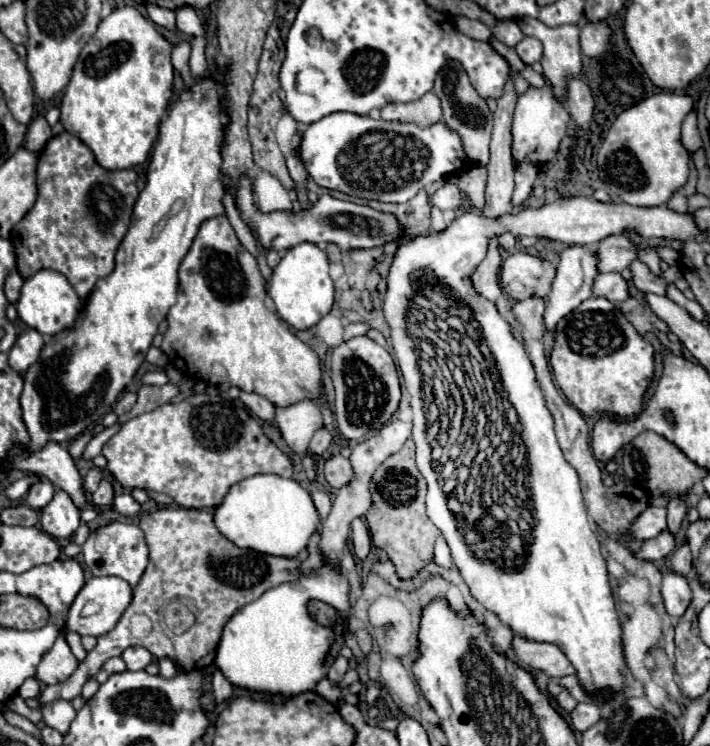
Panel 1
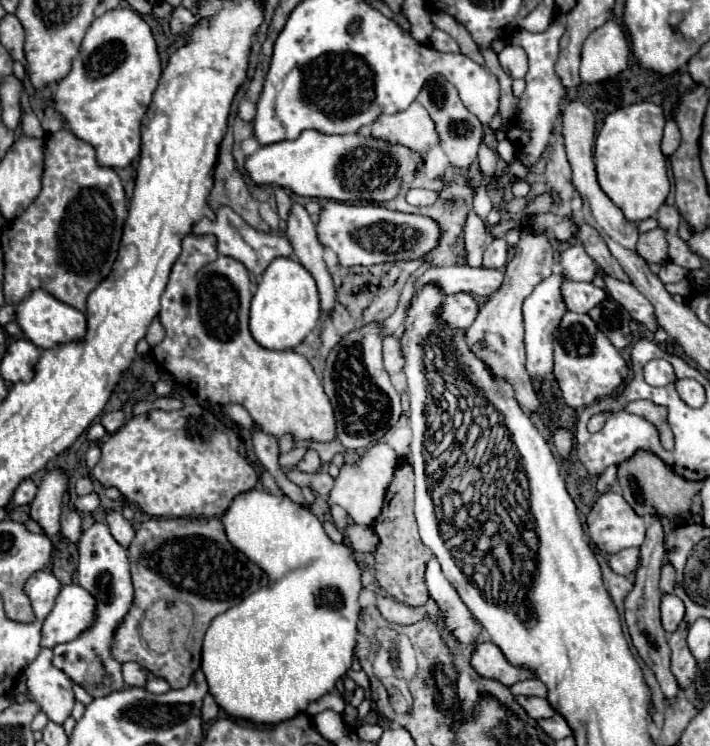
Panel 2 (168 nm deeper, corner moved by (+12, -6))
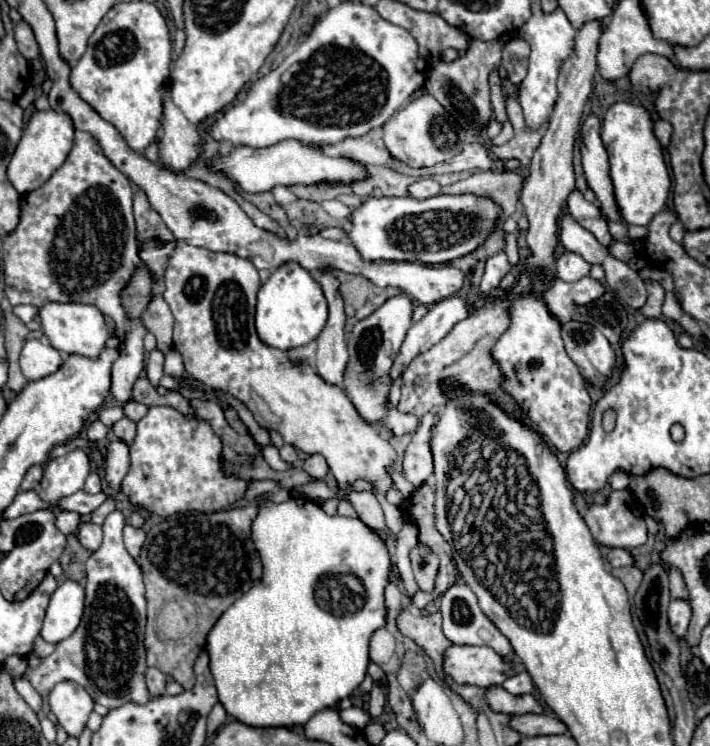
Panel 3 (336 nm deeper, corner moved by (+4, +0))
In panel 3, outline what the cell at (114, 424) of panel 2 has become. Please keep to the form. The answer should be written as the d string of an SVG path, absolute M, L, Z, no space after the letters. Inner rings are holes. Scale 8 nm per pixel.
M122 417L120 421L114 423L112 431L114 431L114 435L120 437L124 443L132 443L132 439L134 439L134 435L136 435L136 423L134 423L132 419L128 419L128 417Z

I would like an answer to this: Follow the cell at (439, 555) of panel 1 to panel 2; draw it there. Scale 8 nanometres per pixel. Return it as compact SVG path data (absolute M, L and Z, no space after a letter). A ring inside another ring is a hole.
M432 559L426 569L426 585L430 591L430 597L436 601L446 629L456 637L460 643L476 643L476 637L480 633L480 625L468 611L468 607L460 601L456 589L452 589L450 581L444 577L440 563Z

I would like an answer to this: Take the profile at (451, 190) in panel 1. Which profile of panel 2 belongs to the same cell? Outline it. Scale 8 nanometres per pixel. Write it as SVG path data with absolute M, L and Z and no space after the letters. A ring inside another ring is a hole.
M410 189L406 193L406 201L410 205L418 205L418 207L428 207L438 199L438 193L430 191L430 189Z

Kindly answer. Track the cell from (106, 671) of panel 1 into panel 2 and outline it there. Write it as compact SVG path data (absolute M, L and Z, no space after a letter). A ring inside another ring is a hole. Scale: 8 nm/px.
M94 523L88 531L84 531L78 549L80 549L78 583L96 599L96 619L92 627L88 627L80 637L76 637L76 641L56 645L52 649L54 651L52 665L64 671L68 679L78 683L92 697L106 697L108 693L126 687L122 679L122 663L112 657L112 641L116 629L124 621L134 599L128 555L126 549L116 543L106 523Z

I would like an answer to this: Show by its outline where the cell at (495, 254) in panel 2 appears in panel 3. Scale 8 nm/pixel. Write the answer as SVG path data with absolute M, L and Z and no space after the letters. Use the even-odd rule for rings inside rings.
M496 253L494 257L490 257L486 261L486 271L484 271L484 277L480 281L480 289L484 293L490 293L492 289L498 287L500 279L510 271L510 261L506 257L506 253Z

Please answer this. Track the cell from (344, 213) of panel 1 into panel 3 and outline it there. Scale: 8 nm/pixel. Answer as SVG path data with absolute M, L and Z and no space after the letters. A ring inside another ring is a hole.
M438 195L424 201L414 197L366 197L348 217L346 235L364 261L448 263L474 251L494 229L500 209L476 195Z

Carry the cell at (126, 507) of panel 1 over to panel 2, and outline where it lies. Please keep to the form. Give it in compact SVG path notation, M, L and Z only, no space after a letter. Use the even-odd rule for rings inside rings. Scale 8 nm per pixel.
M110 511L108 513L108 527L112 531L112 537L126 549L130 543L132 543L132 537L134 537L134 527L130 521L126 521L122 517L122 513L118 511Z

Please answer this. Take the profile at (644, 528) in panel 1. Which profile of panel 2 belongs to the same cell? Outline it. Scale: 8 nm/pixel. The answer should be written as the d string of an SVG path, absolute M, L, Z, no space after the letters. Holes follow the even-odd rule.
M608 491L598 497L586 517L588 535L602 553L618 553L626 547L640 547L644 541L644 521L622 499L620 493Z

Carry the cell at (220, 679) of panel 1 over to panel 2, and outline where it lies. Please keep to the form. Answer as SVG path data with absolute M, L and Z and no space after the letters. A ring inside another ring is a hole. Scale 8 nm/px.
M206 695L204 697L204 705L202 705L202 719L204 721L214 721L216 717L218 717L218 705L216 705L216 701L214 701L214 697L212 695Z

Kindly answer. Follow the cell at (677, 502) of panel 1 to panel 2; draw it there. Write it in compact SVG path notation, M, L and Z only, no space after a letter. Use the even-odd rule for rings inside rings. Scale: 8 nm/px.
M658 517L652 519L652 523L646 529L646 539L640 547L640 567L636 569L636 581L634 581L634 589L626 595L624 599L624 619L632 637L632 643L638 651L638 655L642 657L642 661L654 671L660 689L664 693L664 697L668 701L676 699L680 693L680 687L676 683L676 677L670 671L670 647L668 647L668 637L666 631L662 629L660 623L660 601L662 601L662 591L658 589L658 579L660 579L660 567L664 561L666 549L664 549L664 531L662 531L662 523Z

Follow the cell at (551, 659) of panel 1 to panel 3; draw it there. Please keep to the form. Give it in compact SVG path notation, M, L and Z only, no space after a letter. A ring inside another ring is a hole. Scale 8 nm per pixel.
M452 645L446 651L444 669L456 683L492 687L502 685L508 677L522 673L524 665L520 661L506 661L490 647Z

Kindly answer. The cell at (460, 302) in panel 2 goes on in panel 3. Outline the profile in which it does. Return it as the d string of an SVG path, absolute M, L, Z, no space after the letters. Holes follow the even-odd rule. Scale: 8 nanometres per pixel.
M460 295L434 303L428 309L428 313L408 329L408 335L402 343L396 363L392 365L392 379L396 379L418 353L430 349L434 343L446 337L452 331L452 327L458 321L466 319L468 315L470 315L470 305Z

